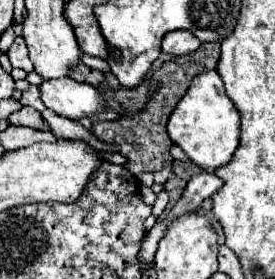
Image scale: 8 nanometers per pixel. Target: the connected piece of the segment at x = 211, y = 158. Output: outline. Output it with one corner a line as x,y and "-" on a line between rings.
205,71
203,75
191,81
189,91
177,103
175,111
169,117
167,131
171,141
179,145
191,157
191,161
201,167
217,169
231,161
239,145
239,113
235,111
235,105
227,97
223,81
217,71
209,73

